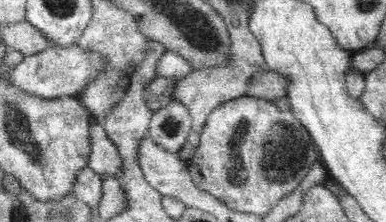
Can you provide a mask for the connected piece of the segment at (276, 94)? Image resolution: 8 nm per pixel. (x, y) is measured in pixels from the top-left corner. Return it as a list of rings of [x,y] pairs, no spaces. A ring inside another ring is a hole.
[[[268,68],[254,73],[247,84],[245,95],[263,98],[272,102],[274,99],[287,97],[287,76]]]

